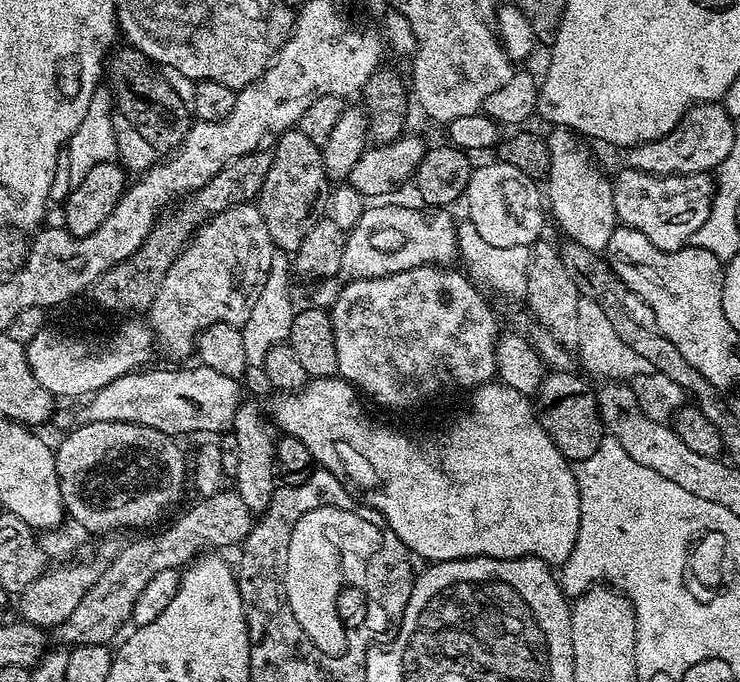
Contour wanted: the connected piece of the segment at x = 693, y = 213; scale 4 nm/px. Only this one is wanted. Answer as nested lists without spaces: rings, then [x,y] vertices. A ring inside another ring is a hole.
[[[627,166],[611,177],[616,219],[625,228],[646,234],[650,242],[663,252],[676,252],[691,241],[694,230],[706,222],[716,196],[716,185],[708,174],[693,176],[655,176]]]

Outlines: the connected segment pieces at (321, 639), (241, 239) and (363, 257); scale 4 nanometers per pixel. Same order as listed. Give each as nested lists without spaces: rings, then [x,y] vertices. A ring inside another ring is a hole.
[[[319,507],[304,514],[291,530],[290,546],[287,547],[286,562],[286,592],[290,602],[290,608],[294,611],[294,618],[306,631],[307,637],[324,654],[330,654],[334,658],[343,657],[344,633],[340,632],[340,622],[336,620],[336,612],[332,612],[332,600],[336,600],[336,588],[340,584],[352,584],[352,580],[360,580],[363,576],[364,560],[367,560],[368,552],[372,544],[376,543],[376,531],[373,531],[363,520],[357,519],[356,514],[349,510],[334,507]]]
[[[255,203],[232,204],[226,210],[217,212],[207,224],[201,225],[188,241],[174,266],[170,266],[154,298],[150,309],[150,324],[159,343],[161,340],[172,356],[192,356],[197,347],[197,337],[208,327],[215,323],[230,323],[235,326],[247,323],[258,296],[266,286],[273,255],[274,245],[270,230],[266,230],[266,222]]]
[[[384,204],[382,206],[368,206],[365,207],[365,210],[358,220],[355,223],[355,226],[351,229],[349,233],[347,233],[347,242],[346,246],[344,247],[344,254],[343,254],[343,262],[342,266],[339,267],[339,272],[337,276],[339,276],[340,284],[338,284],[338,290],[336,292],[340,295],[342,290],[348,285],[350,282],[354,281],[362,281],[362,280],[373,280],[376,277],[386,277],[390,274],[396,273],[404,273],[408,272],[411,269],[422,268],[422,267],[435,267],[435,266],[448,266],[451,265],[451,261],[455,258],[457,259],[459,253],[459,242],[456,236],[456,230],[458,227],[457,221],[454,222],[453,218],[448,214],[449,211],[445,209],[431,209],[425,208],[422,206],[417,206],[418,208],[410,208],[408,206],[404,206],[402,204]]]

